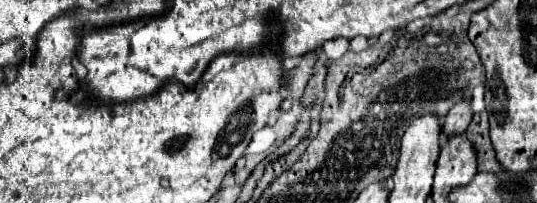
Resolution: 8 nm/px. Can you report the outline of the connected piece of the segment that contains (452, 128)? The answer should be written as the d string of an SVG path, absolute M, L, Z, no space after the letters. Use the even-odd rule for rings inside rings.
M458 102L450 108L450 112L444 118L444 132L446 134L454 134L454 132L466 132L470 120L472 120L474 112L470 108L470 102Z

